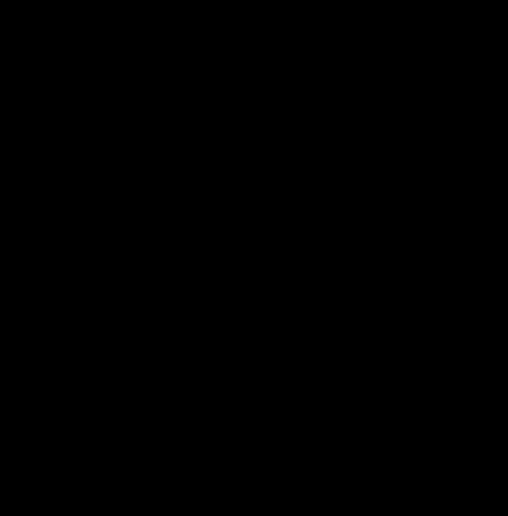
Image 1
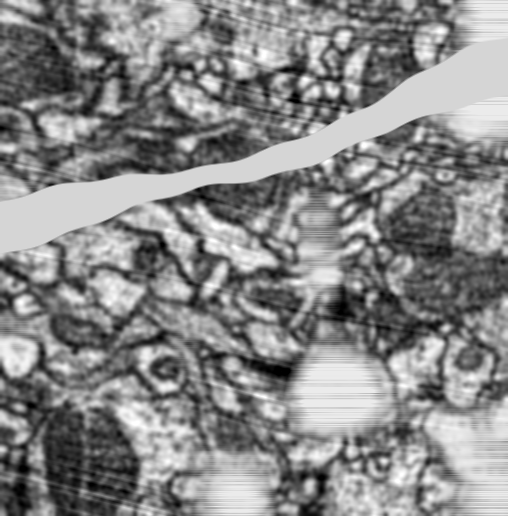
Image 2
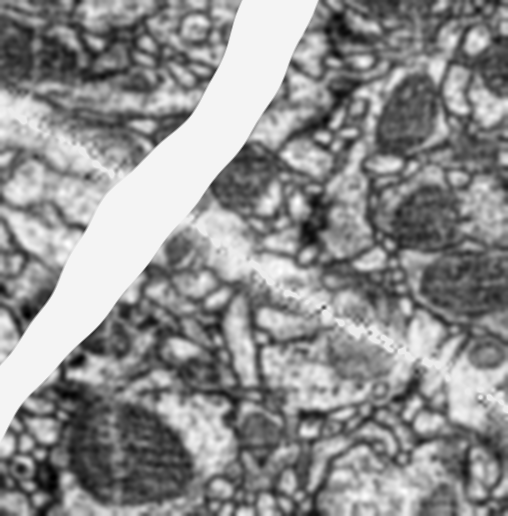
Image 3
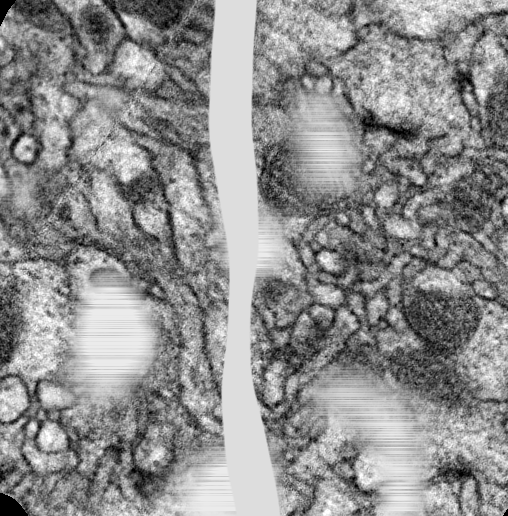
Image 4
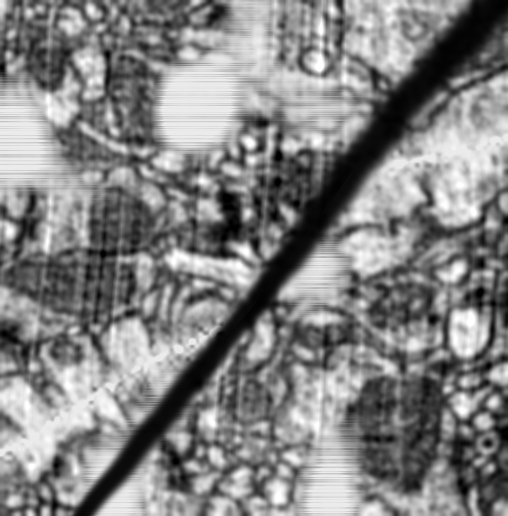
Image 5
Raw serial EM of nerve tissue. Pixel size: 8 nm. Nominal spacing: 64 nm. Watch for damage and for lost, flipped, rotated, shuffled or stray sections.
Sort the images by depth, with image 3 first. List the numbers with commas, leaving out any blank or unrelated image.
3, 5, 2, 4

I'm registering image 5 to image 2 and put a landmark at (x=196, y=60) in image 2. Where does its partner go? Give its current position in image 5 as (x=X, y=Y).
(x=349, y=93)

